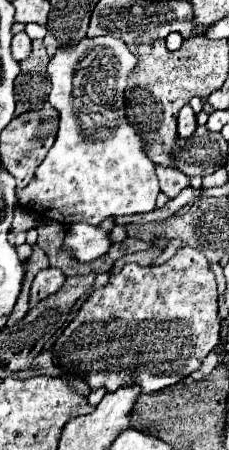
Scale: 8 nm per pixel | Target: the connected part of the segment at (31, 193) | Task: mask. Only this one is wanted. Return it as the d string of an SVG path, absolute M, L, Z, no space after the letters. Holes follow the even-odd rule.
M98 36L84 38L69 48L60 48L50 59L47 72L52 84L50 104L60 112L60 130L54 146L50 148L44 162L36 168L30 184L16 192L18 206L38 212L46 220L56 220L64 226L86 222L102 224L108 218L144 214L156 208L156 196L160 192L158 178L154 172L154 162L144 150L142 136L128 124L124 100L126 100L126 80L136 68L136 56L120 38ZM86 54L90 54L90 68L84 68Z

